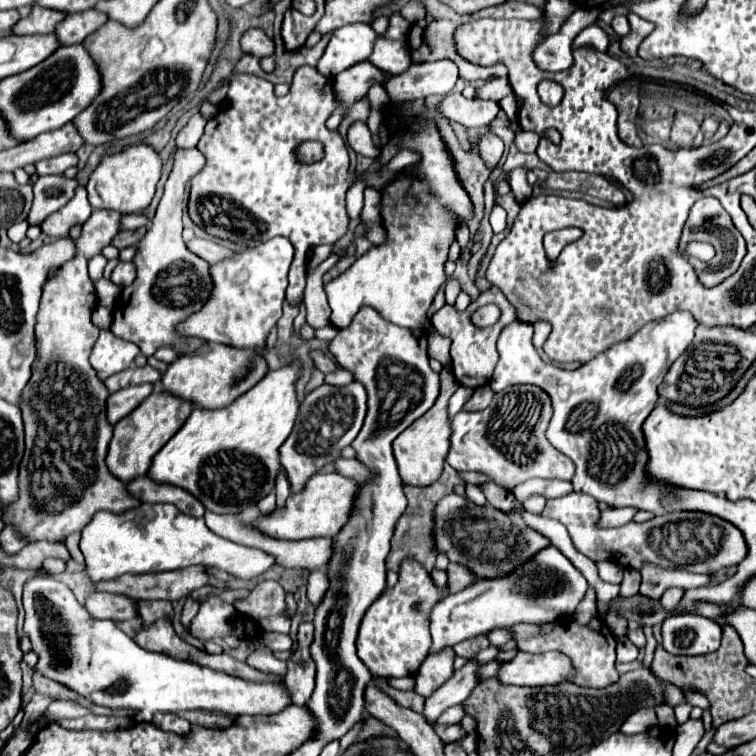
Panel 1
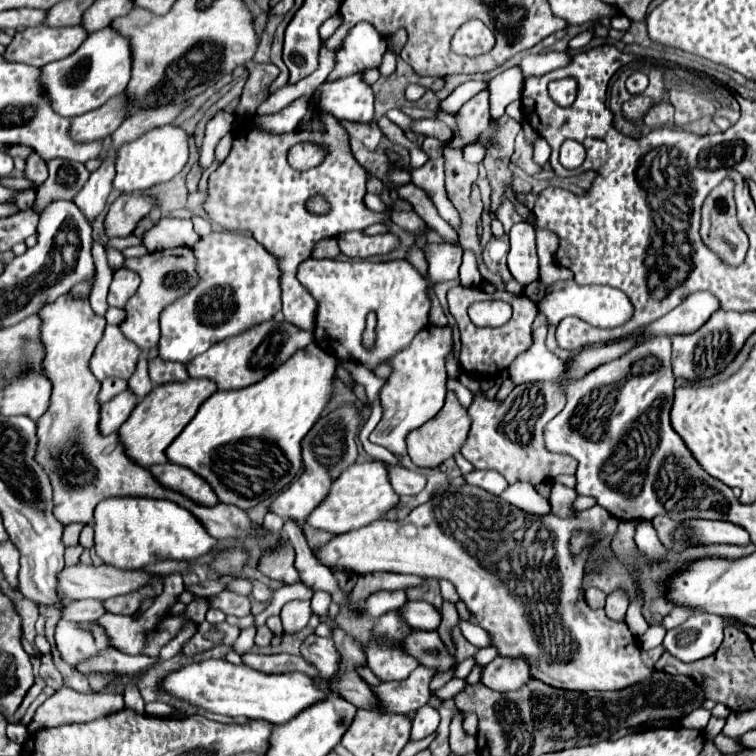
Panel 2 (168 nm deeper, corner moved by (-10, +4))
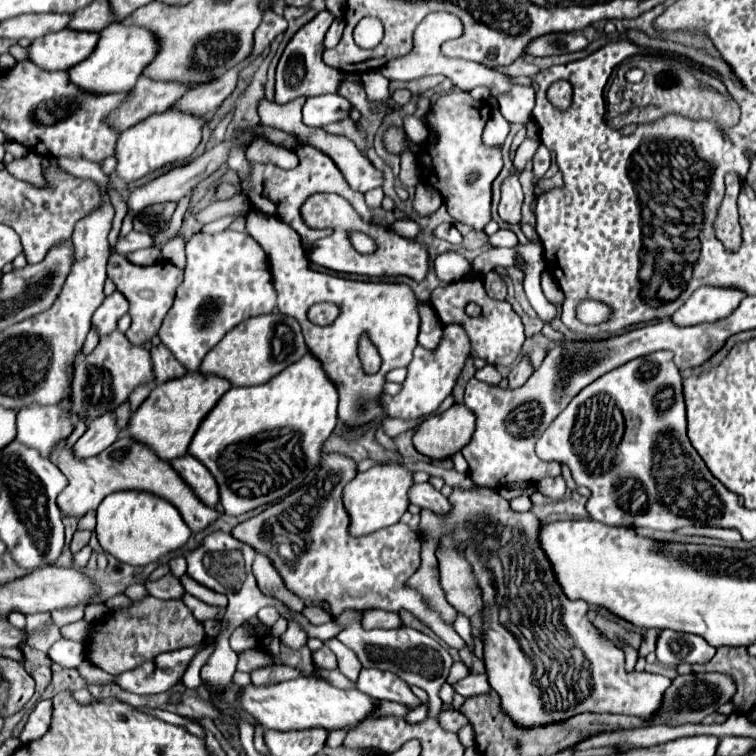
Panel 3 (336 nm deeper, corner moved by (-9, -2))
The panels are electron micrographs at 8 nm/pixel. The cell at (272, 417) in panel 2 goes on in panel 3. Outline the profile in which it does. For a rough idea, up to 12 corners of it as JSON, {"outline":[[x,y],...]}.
{"outline":[[305,354],[233,386],[191,440],[225,514],[321,464],[335,386]]}

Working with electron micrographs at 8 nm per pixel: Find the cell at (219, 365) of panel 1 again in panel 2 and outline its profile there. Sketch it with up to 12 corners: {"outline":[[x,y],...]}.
{"outline":[[268,320],[188,362],[218,390],[260,382],[312,332]]}

